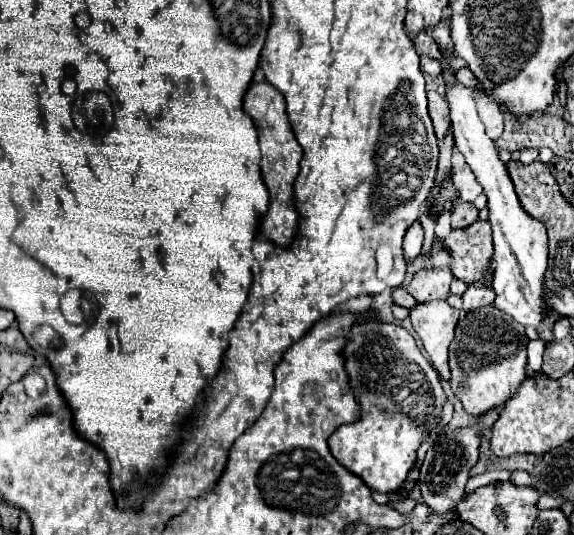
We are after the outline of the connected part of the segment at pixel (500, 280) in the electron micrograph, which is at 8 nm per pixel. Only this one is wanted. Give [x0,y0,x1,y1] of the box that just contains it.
[447,84,547,326]

